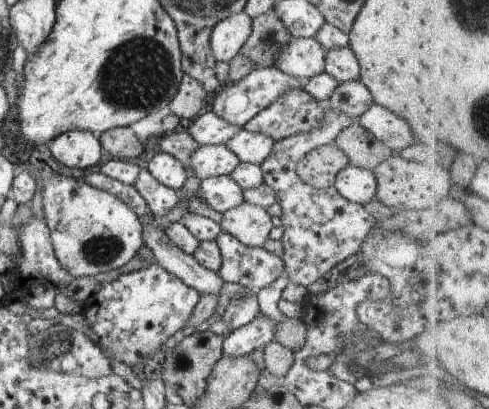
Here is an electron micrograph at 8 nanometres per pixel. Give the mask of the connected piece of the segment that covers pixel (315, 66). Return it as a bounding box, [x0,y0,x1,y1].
[273,37,327,80]

